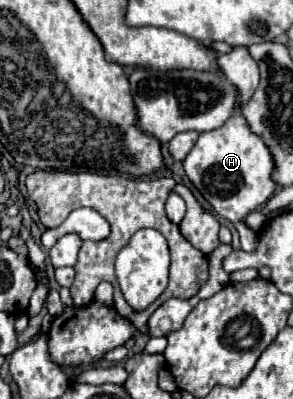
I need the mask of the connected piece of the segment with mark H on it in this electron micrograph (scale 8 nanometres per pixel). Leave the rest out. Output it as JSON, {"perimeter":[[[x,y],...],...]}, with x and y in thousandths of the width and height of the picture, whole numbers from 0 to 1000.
{"perimeter":[[[809,281],[754,321],[679,336],[672,361],[625,401],[625,416],[638,446],[727,516],[727,526],[816,576],[823,622],[863,632],[863,622],[877,622],[877,581],[850,576],[829,551],[850,531],[884,526],[877,516],[898,516],[925,496],[945,461],[932,461],[925,451],[932,396],[918,391],[918,371],[904,371],[898,351],[877,336],[850,331],[829,286]]]}

